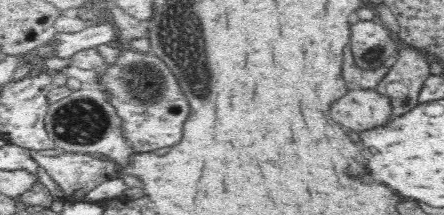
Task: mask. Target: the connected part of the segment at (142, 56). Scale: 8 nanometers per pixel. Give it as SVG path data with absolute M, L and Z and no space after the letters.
M124 48L119 51L115 63L106 64L98 75L99 84L109 94L108 102L121 118L121 134L134 153L153 152L181 141L183 123L187 121L190 109L180 83L163 59L151 51Z

